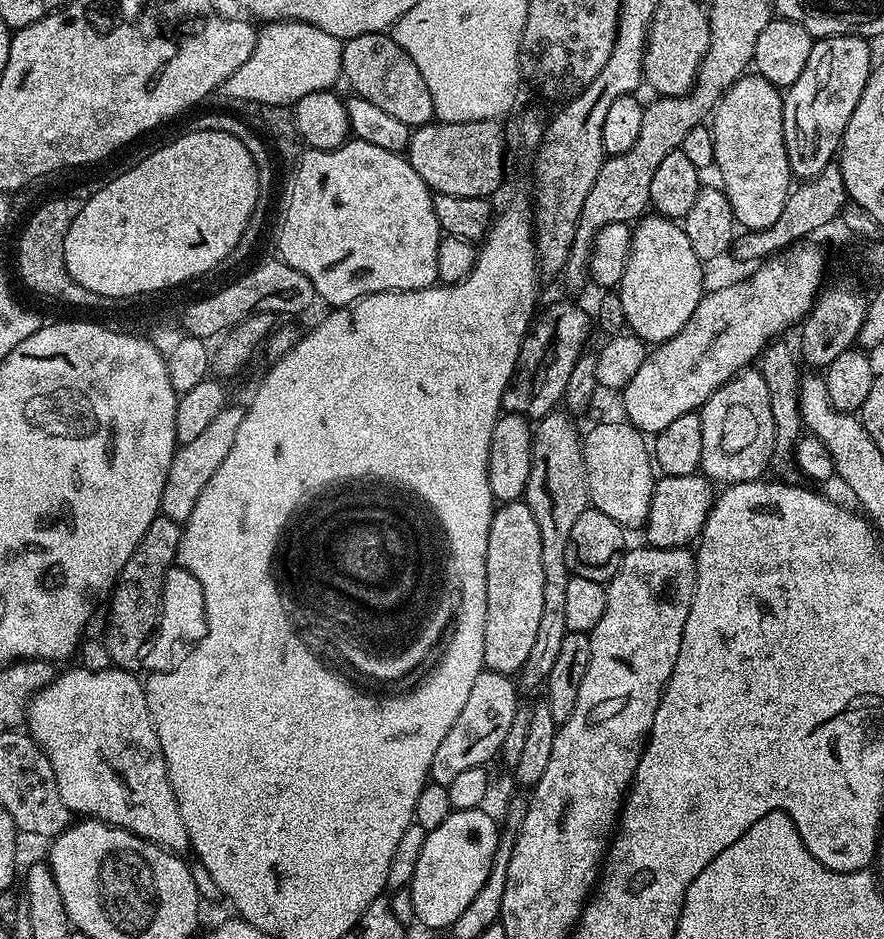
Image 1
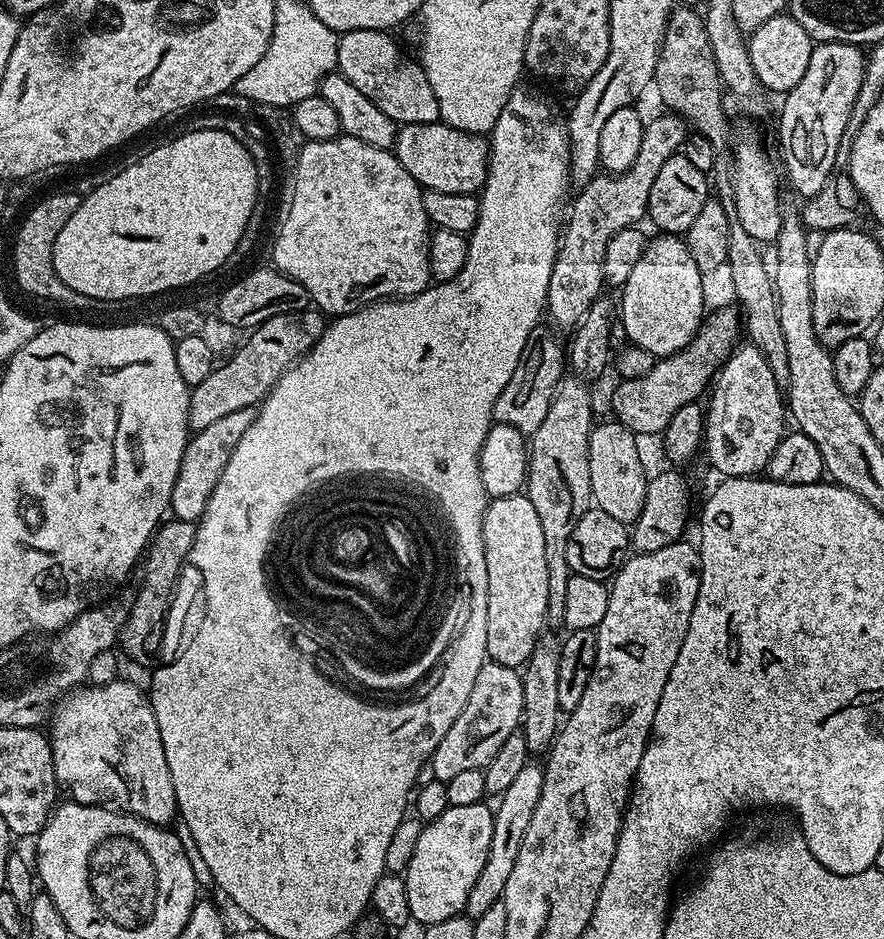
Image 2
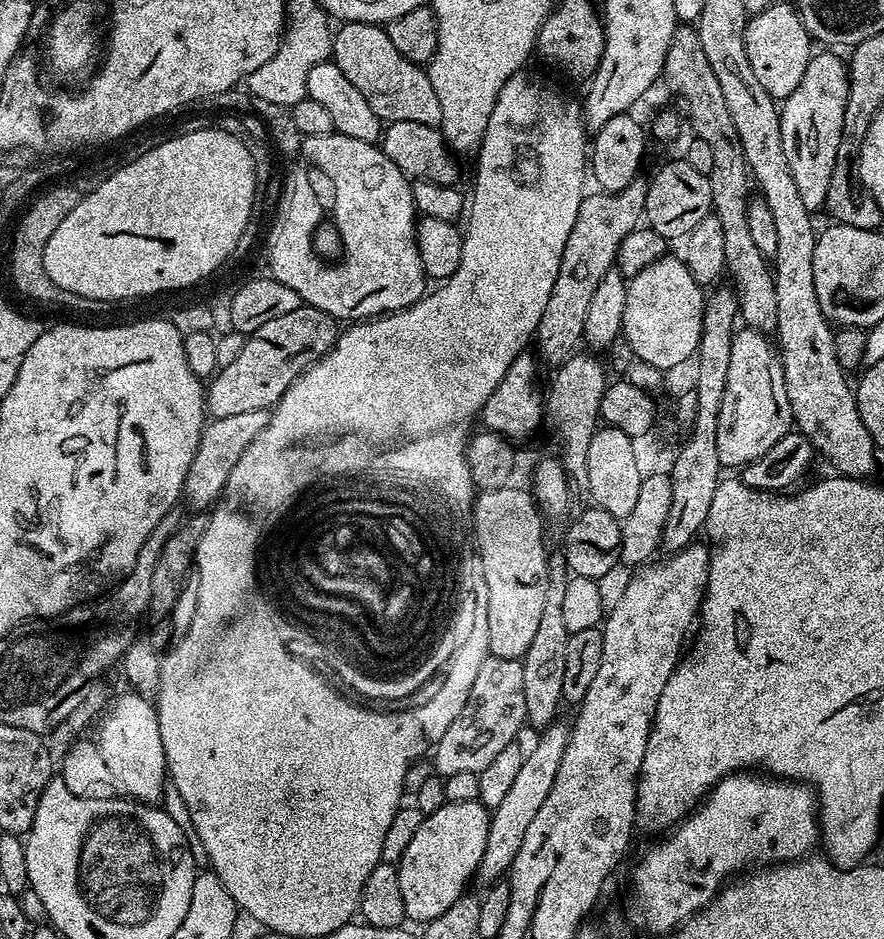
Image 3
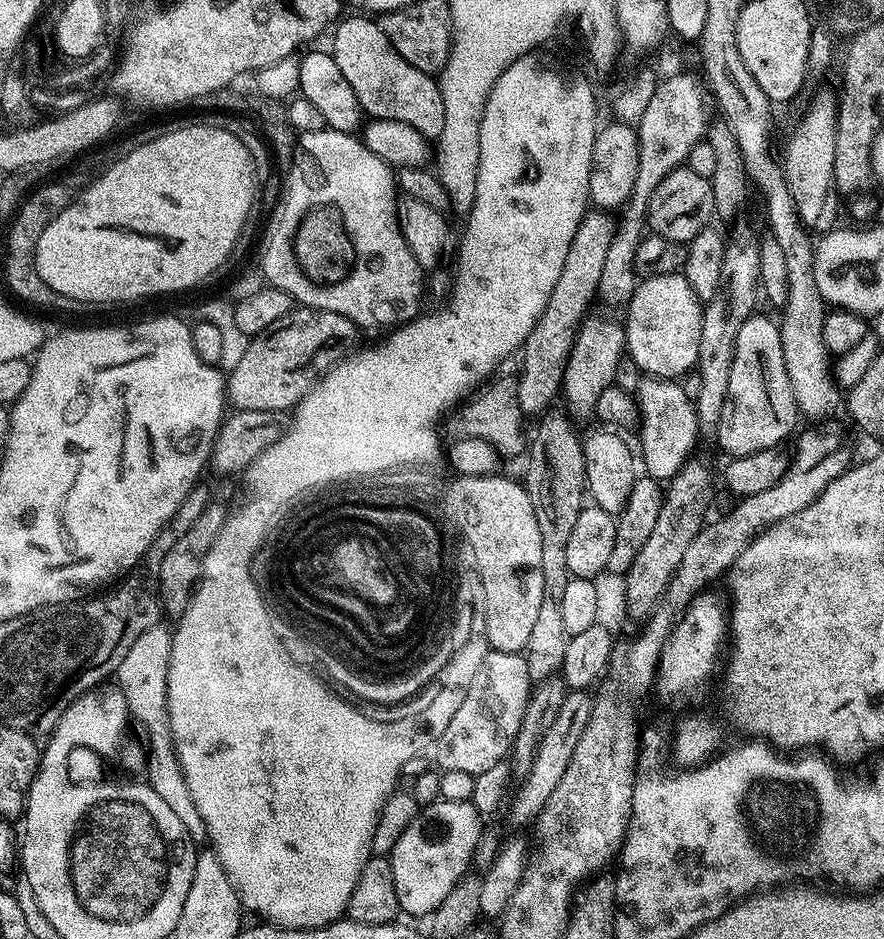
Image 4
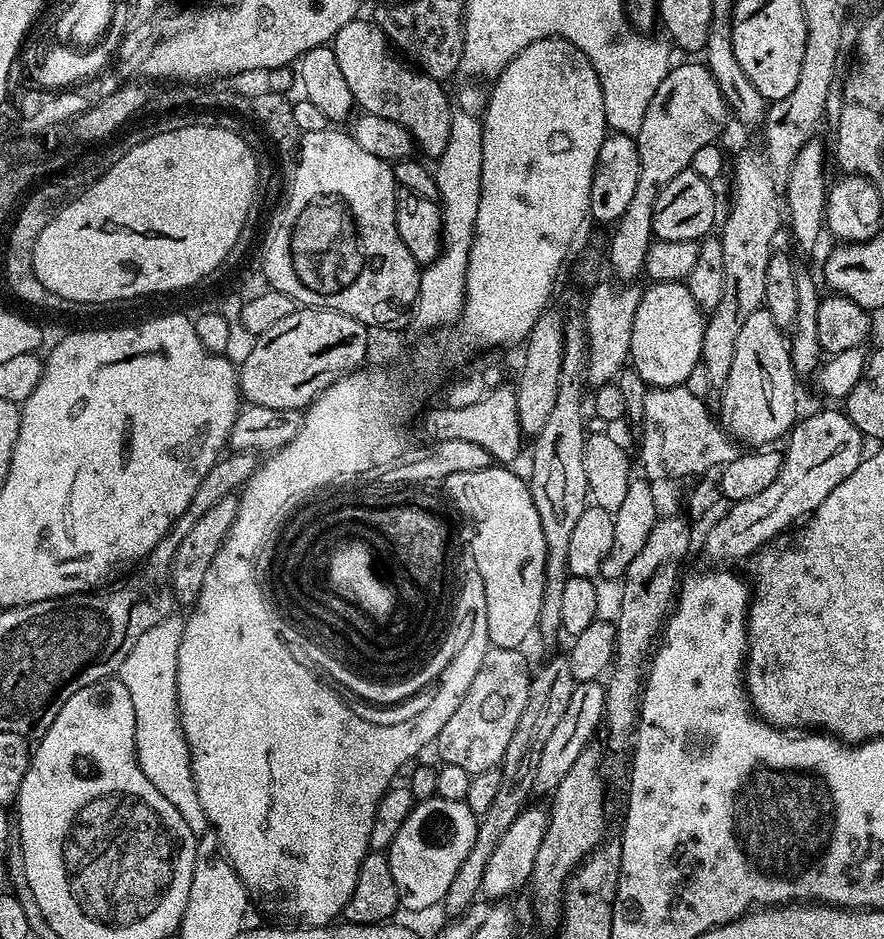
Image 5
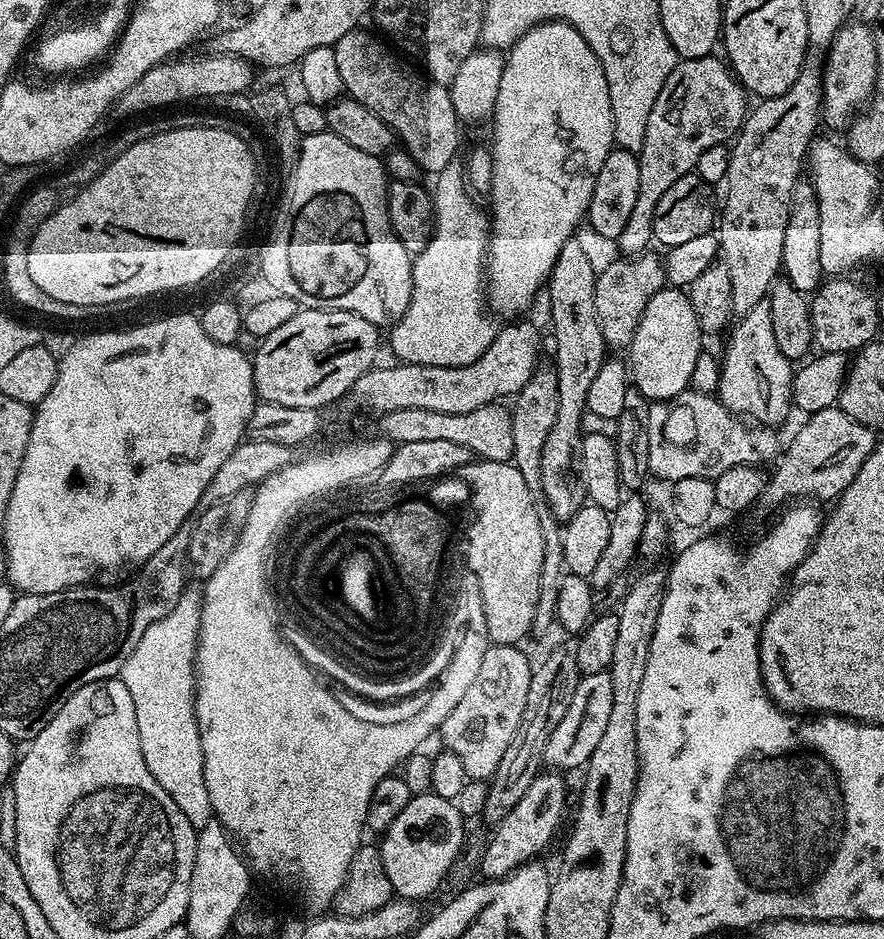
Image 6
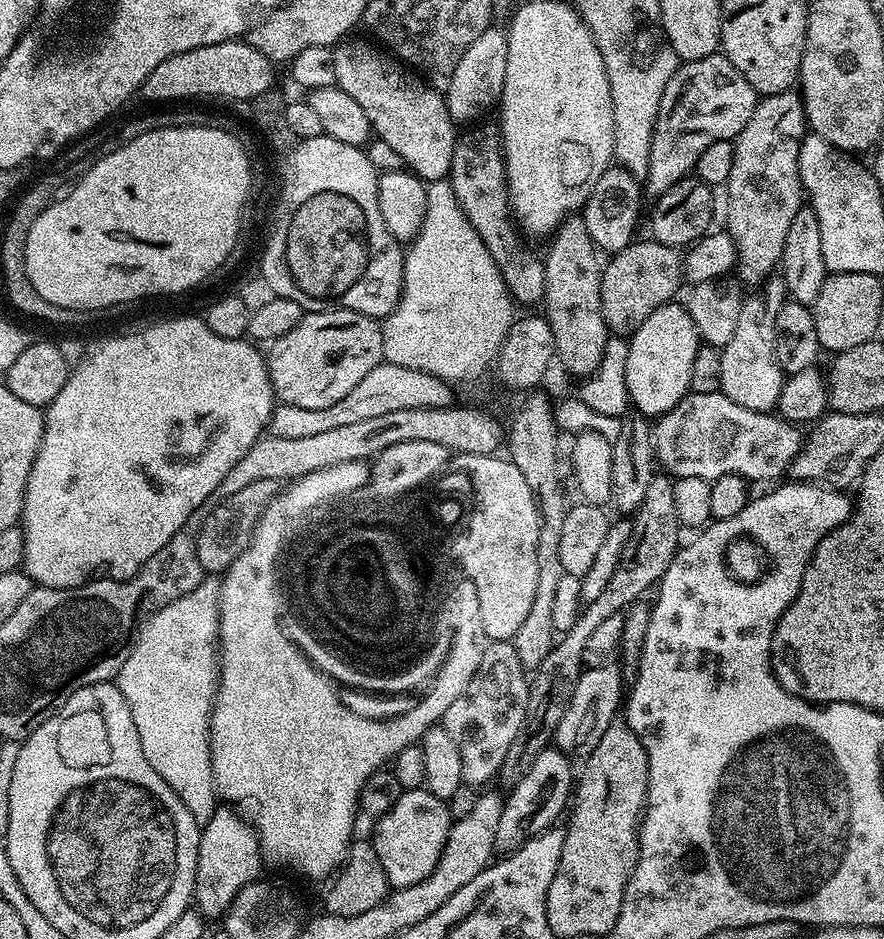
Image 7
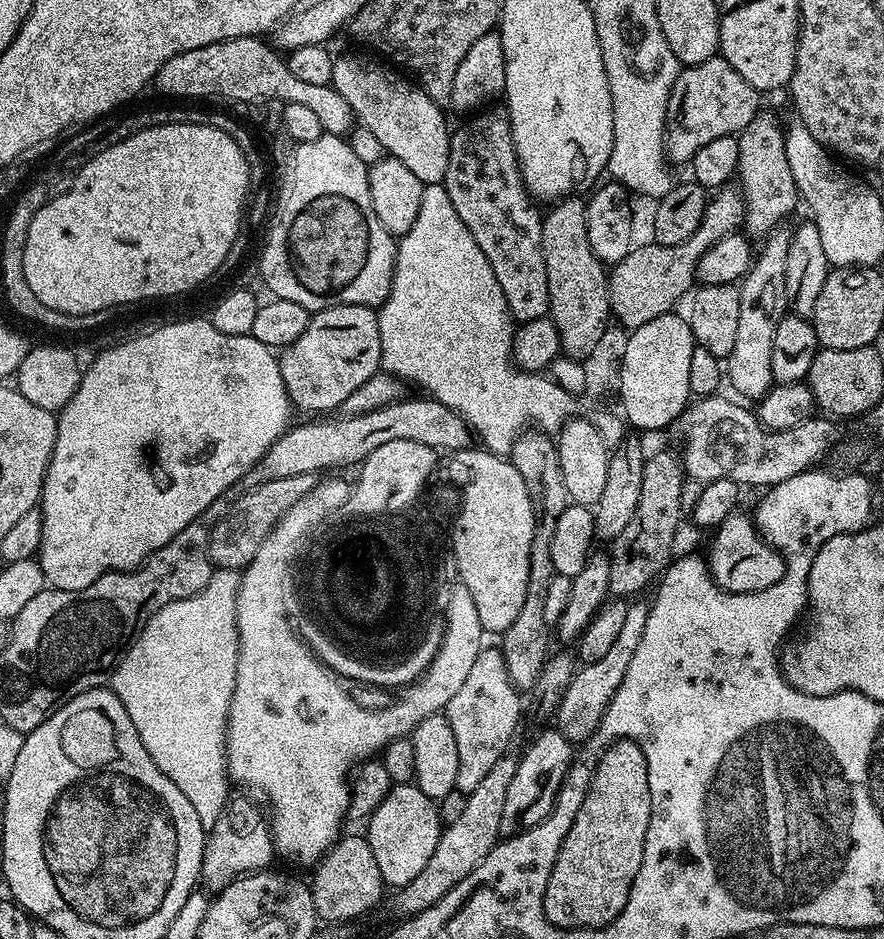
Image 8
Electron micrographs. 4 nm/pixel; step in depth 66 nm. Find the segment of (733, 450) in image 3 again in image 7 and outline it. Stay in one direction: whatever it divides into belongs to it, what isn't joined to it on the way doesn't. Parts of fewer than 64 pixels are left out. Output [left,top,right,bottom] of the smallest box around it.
[719,274,786,412]

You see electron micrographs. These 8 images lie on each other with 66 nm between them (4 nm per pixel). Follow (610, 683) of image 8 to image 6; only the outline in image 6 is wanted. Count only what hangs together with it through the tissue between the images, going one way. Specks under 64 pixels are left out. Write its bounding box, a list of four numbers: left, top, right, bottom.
[544,672,614,770]

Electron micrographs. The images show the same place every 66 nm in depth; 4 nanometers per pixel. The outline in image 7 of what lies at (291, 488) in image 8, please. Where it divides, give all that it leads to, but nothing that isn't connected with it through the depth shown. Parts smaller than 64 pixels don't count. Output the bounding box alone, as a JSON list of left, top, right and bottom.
[196,478,278,574]

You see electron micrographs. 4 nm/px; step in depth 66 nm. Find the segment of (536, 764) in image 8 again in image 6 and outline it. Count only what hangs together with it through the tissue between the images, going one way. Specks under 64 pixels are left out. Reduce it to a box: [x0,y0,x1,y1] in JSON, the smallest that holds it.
[480,770,568,880]

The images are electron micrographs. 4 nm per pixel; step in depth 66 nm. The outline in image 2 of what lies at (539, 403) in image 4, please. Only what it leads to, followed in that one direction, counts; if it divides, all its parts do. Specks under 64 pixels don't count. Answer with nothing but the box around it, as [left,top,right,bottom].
[547,114,686,329]

